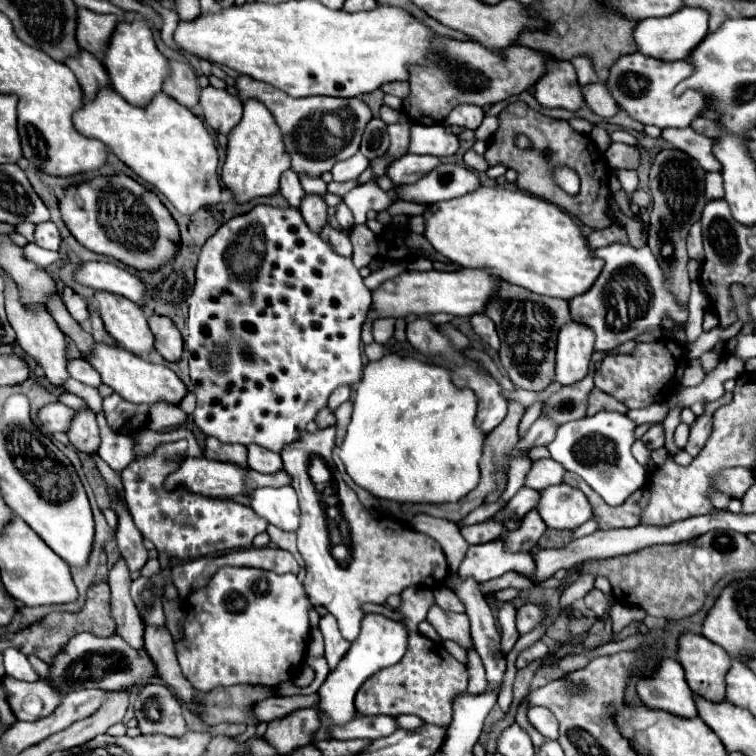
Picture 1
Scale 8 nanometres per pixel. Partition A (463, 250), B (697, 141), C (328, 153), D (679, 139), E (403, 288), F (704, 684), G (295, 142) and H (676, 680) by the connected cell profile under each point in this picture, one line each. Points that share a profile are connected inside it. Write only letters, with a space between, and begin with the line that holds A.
A
B D
C G
E
F
H

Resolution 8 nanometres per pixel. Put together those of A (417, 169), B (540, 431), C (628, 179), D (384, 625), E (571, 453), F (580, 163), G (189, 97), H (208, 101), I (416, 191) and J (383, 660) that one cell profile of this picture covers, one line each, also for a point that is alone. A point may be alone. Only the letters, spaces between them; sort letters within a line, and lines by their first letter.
A
B
C
D J
E
F
G
H
I

